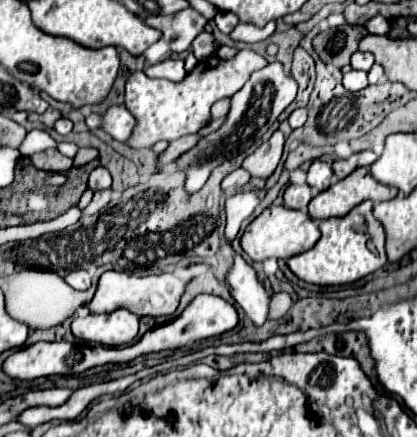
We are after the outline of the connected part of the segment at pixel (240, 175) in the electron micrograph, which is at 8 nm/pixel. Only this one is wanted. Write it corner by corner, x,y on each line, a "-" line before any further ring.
238,168
238,170
234,170
232,174
228,174
222,180
222,192
230,192
230,188
232,190
240,190
240,188
244,188
248,184
248,180
250,180
250,174
246,170

